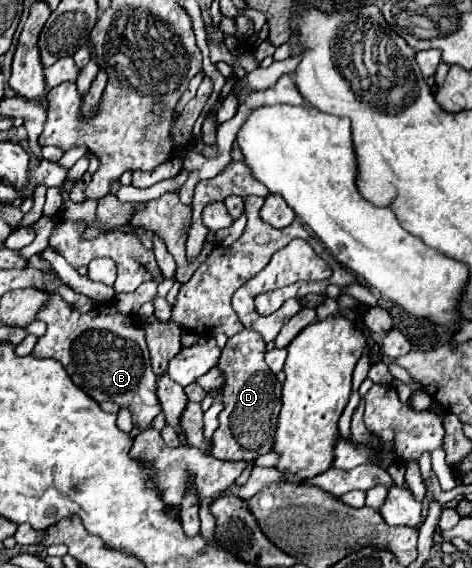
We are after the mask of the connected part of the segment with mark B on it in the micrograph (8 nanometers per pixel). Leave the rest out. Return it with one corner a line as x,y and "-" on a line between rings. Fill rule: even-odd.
49,294
49,300
37,312
37,320
43,320
47,324
47,332
41,338
37,338
33,356
59,360
63,364
63,368
67,370
67,374
71,376
71,380
83,392
87,392
93,400
97,400
97,402
113,400
119,406
129,408
135,426
139,426
143,430
151,426
151,420
161,412
161,404
157,400
157,376
151,370
145,332
137,324
137,318
119,314
117,308
109,303
99,305
91,312
81,314
77,308
69,306
59,294

